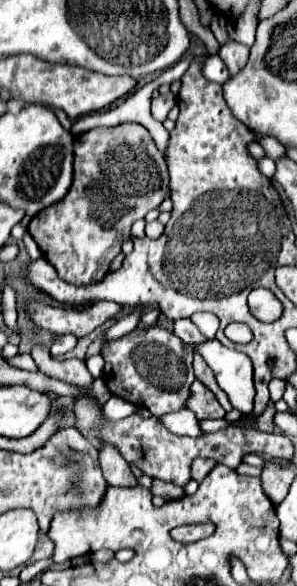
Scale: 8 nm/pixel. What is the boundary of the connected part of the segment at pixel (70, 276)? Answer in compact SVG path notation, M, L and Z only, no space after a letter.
M118 124L114 128L94 128L74 140L74 176L68 194L38 212L30 222L28 232L40 246L44 258L54 264L58 274L72 284L98 282L108 272L108 264L120 252L124 240L130 238L130 228L136 220L144 218L150 210L158 208L168 196L168 168L158 152L150 132L142 124Z

